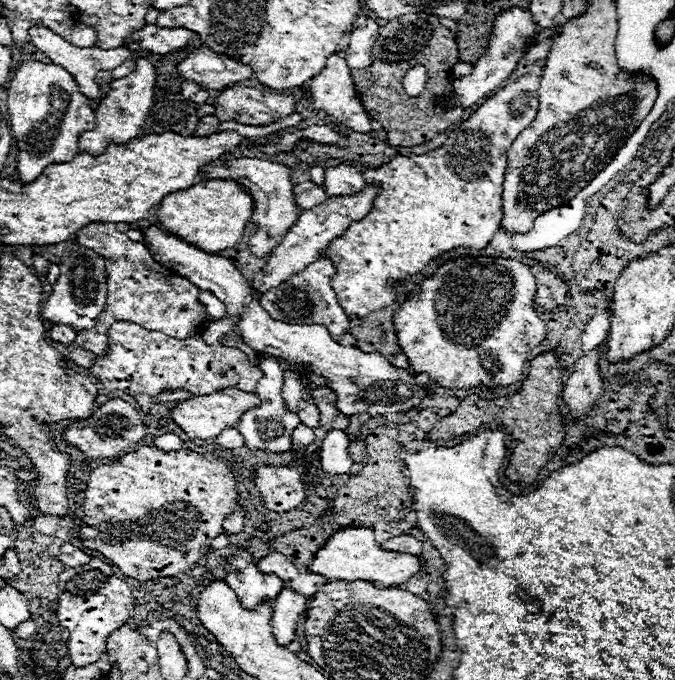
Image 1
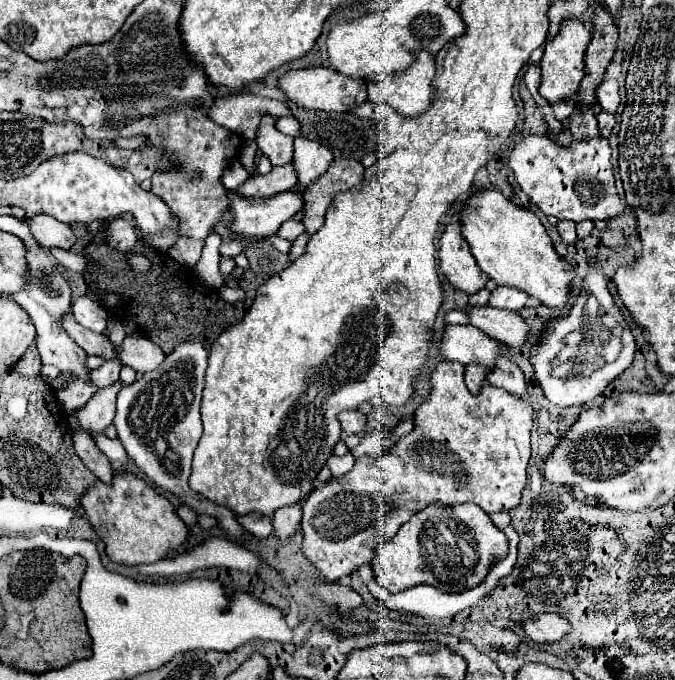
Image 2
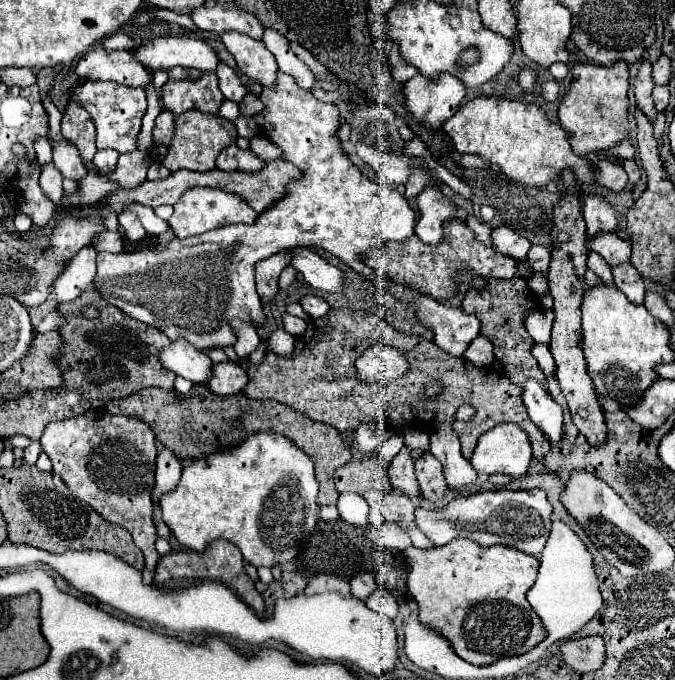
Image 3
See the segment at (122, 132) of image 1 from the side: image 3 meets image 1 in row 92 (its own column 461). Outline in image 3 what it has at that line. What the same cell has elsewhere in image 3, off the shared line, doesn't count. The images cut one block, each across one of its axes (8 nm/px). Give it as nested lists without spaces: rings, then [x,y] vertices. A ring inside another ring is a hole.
[[[480,96],[458,108],[444,124],[444,132],[460,154],[478,154],[484,160],[498,164],[510,178],[528,186],[546,188],[550,182],[560,180],[564,168],[574,170],[580,184],[590,184],[594,178],[594,166],[572,152],[570,142],[566,142],[566,132],[558,124],[550,124],[538,104],[502,96]]]

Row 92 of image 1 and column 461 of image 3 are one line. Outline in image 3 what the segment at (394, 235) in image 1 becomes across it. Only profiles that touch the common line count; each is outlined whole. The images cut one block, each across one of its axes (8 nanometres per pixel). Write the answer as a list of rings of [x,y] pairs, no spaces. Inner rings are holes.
[[[486,490],[460,496],[438,508],[416,508],[416,524],[434,546],[444,546],[454,538],[470,538],[482,546],[504,544],[532,556],[540,556],[550,534],[552,506],[544,490]]]

